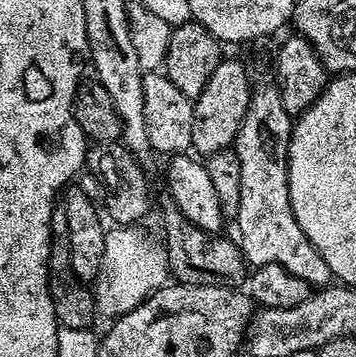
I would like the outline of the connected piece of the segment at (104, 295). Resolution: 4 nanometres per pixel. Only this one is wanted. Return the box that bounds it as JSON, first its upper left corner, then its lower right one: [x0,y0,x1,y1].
[95,226,170,316]

